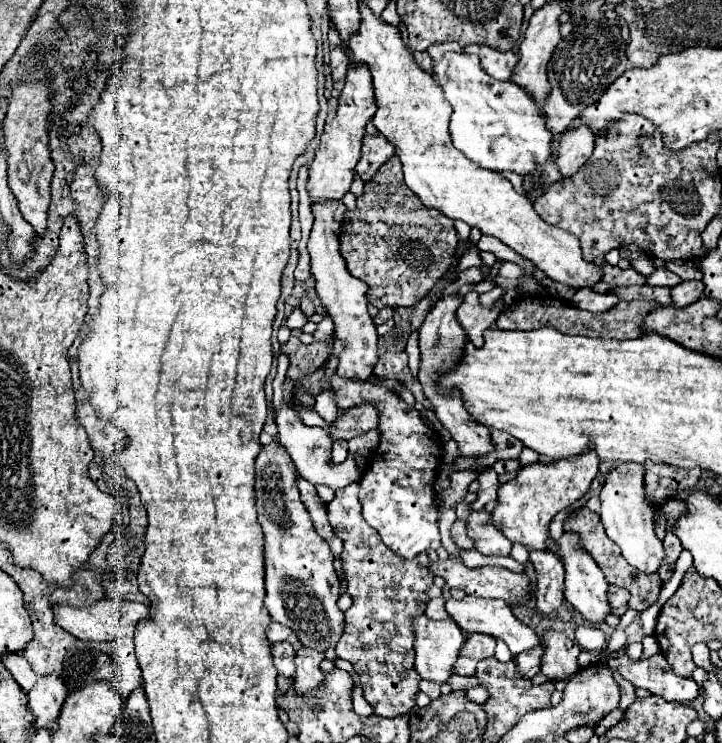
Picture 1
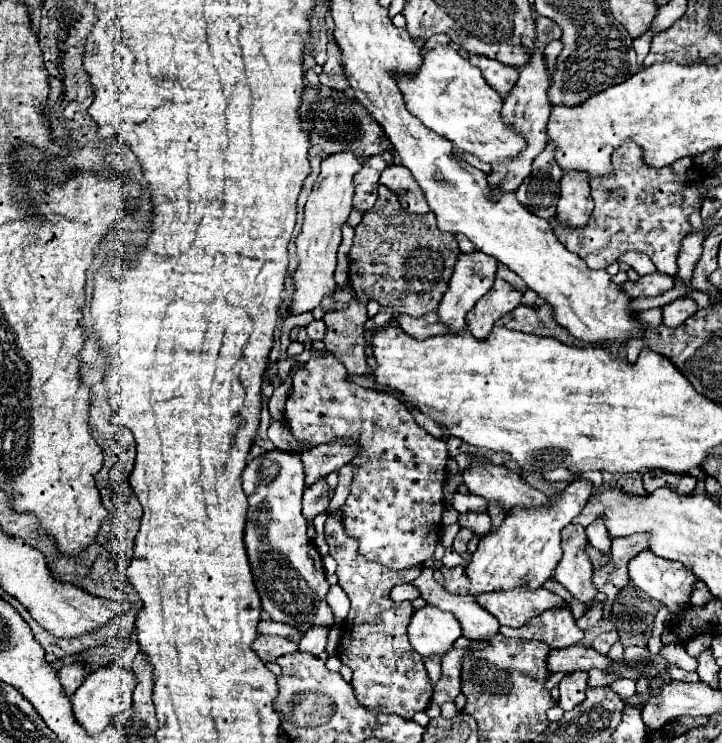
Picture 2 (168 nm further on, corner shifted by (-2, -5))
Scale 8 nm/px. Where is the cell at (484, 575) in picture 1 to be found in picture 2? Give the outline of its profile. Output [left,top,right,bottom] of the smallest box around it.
[477,587,565,627]

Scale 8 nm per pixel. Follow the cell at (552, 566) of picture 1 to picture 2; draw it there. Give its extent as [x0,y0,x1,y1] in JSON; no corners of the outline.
[499,605,585,649]

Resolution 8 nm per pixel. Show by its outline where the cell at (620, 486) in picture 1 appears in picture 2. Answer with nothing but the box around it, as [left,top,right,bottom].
[629,549,697,613]

